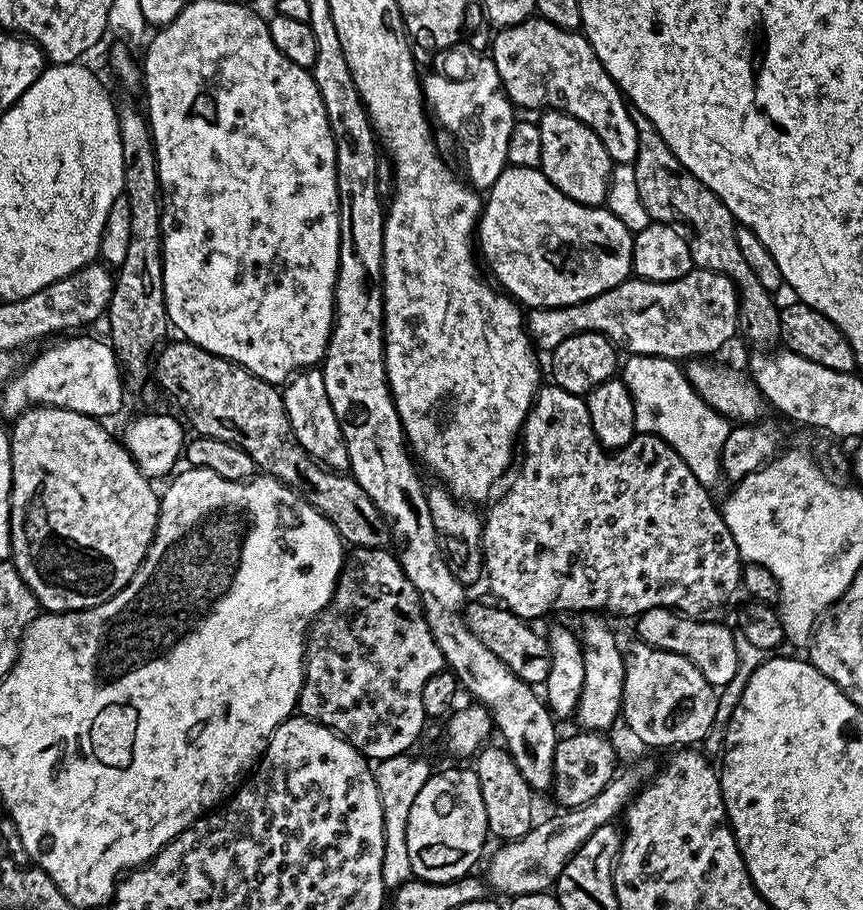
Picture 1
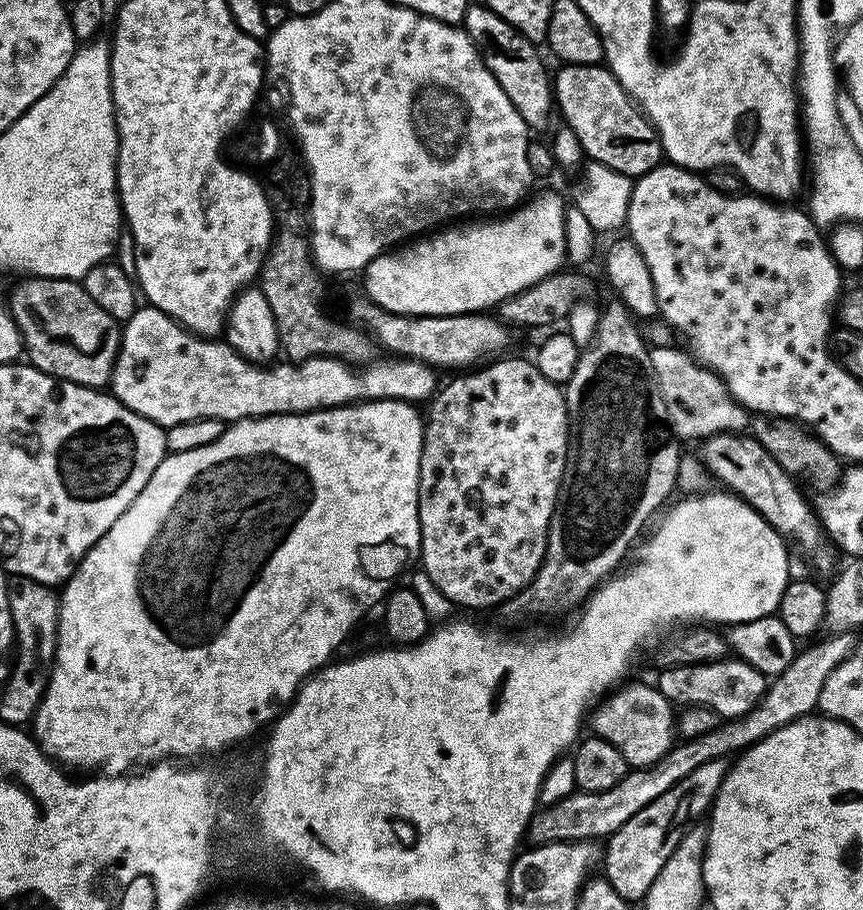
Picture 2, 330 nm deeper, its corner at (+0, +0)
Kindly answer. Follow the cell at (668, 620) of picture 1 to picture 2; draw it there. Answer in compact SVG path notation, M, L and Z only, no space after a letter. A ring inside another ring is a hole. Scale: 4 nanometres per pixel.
M725 658L709 664L665 668L659 675L659 690L673 706L689 708L702 706L714 710L724 720L733 720L736 716L746 714L746 710L750 710L760 701L769 685L769 681L761 672L754 670L754 666L739 658Z

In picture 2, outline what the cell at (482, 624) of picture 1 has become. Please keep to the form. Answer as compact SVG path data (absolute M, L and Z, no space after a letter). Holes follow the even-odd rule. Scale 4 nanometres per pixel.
M632 683L619 685L591 709L591 731L618 749L618 754L626 758L629 769L649 768L673 748L678 736L676 716L673 704L663 696L655 683Z

